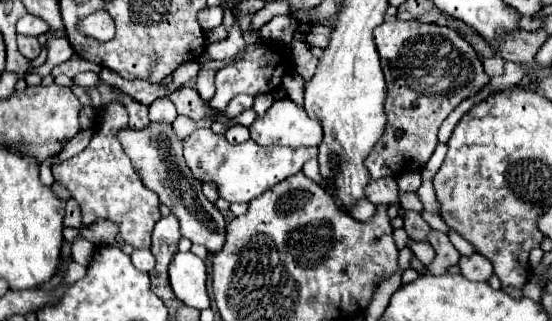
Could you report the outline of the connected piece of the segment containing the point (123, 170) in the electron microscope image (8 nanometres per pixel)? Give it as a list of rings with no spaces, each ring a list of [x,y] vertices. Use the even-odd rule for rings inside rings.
[[[112,100],[104,106],[100,120],[94,124],[90,144],[74,158],[52,166],[52,172],[54,178],[66,186],[72,192],[72,198],[80,204],[84,226],[90,226],[98,218],[106,218],[118,224],[118,236],[124,238],[126,244],[132,244],[134,248],[150,248],[150,234],[154,224],[162,218],[158,210],[160,200],[156,192],[148,190],[140,182],[130,158],[124,154],[116,138],[122,128],[128,128],[128,112],[120,102]]]

